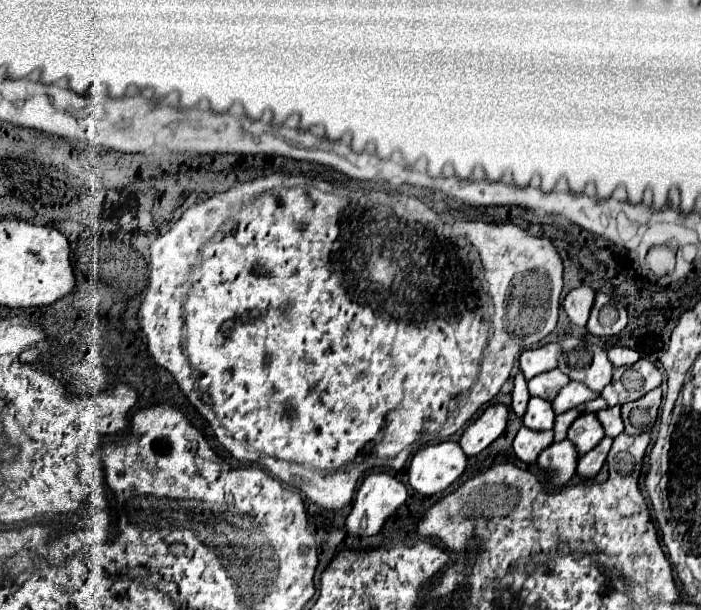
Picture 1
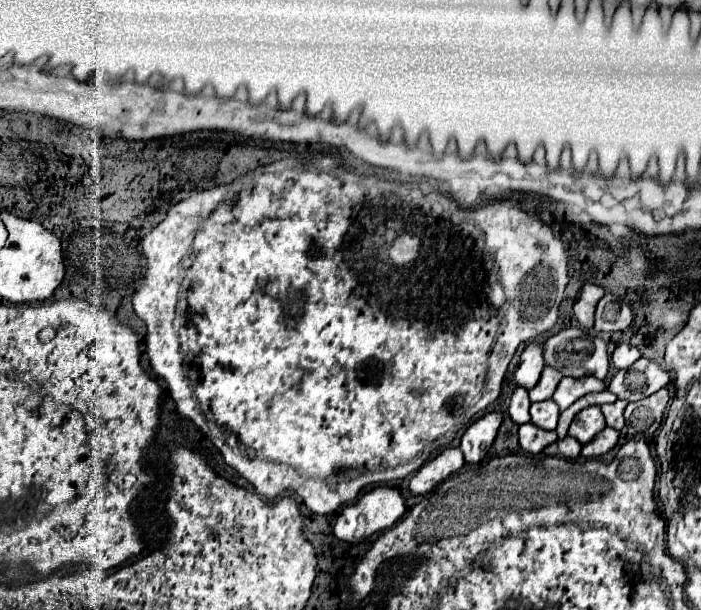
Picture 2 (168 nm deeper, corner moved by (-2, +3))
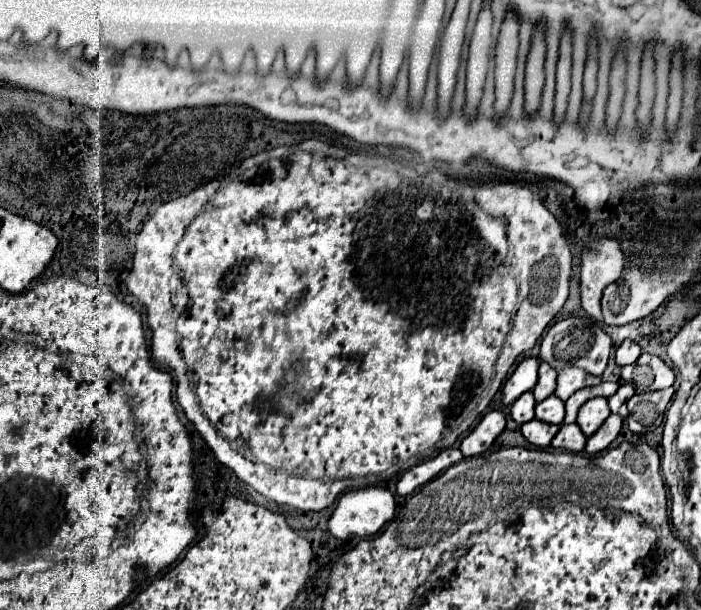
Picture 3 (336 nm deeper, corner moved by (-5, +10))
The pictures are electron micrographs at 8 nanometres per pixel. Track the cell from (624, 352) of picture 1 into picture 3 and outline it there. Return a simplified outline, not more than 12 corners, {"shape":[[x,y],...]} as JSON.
{"shape":[[623,341],[615,351],[619,367],[635,363],[641,347]]}

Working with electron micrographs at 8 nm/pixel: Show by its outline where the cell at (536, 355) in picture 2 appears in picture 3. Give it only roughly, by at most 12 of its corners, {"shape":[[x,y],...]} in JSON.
{"shape":[[523,359],[503,385],[503,407],[535,387],[539,359]]}

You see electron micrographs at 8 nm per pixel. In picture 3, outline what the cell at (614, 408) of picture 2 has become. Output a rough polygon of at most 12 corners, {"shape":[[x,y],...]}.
{"shape":[[623,383],[609,397],[611,411],[627,417],[627,401],[635,393],[633,385]]}

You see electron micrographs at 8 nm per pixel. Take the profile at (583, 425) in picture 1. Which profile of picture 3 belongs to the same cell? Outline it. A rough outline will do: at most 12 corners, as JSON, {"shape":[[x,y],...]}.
{"shape":[[589,399],[577,425],[591,437],[609,415],[607,399]]}

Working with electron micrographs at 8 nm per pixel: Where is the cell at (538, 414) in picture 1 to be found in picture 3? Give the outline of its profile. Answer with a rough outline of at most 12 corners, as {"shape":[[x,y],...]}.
{"shape":[[551,395],[535,405],[535,417],[563,419],[565,405]]}

